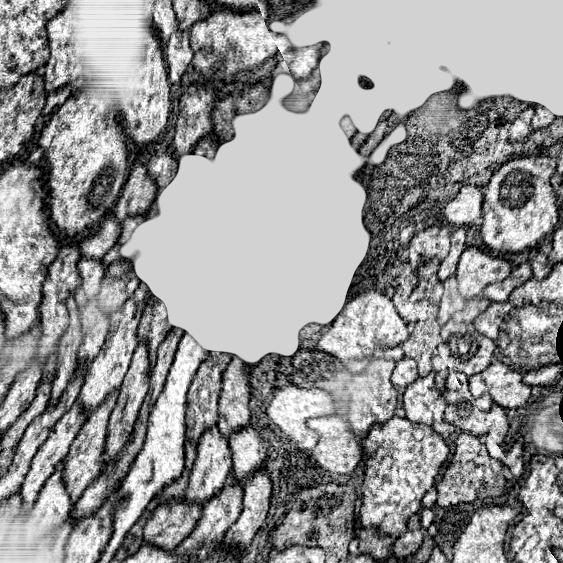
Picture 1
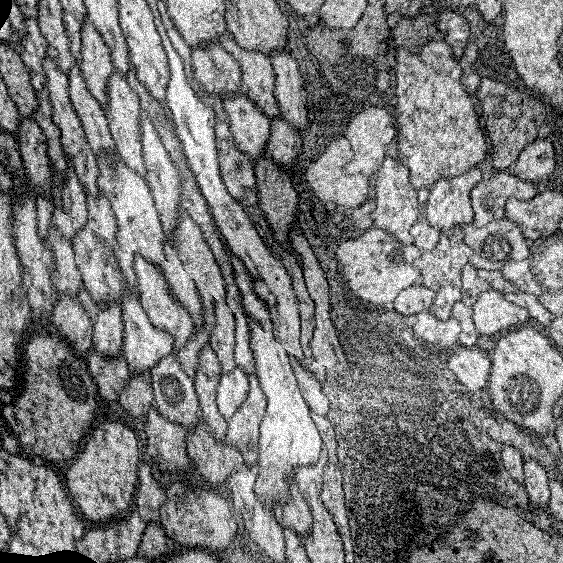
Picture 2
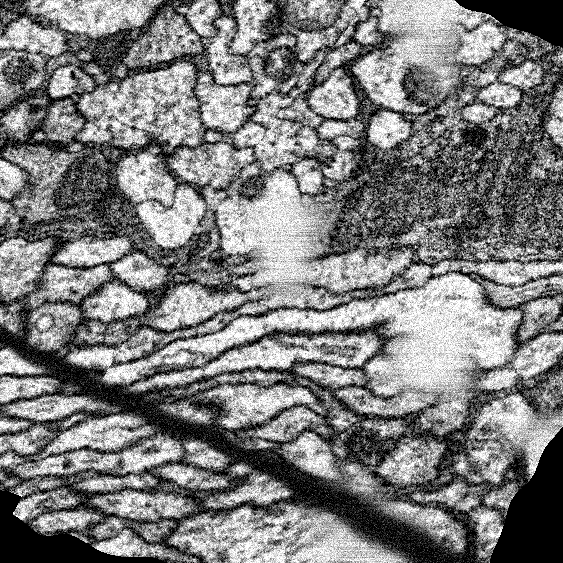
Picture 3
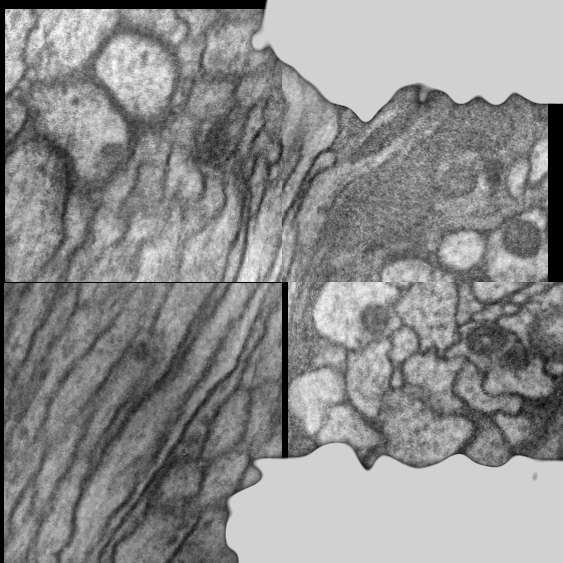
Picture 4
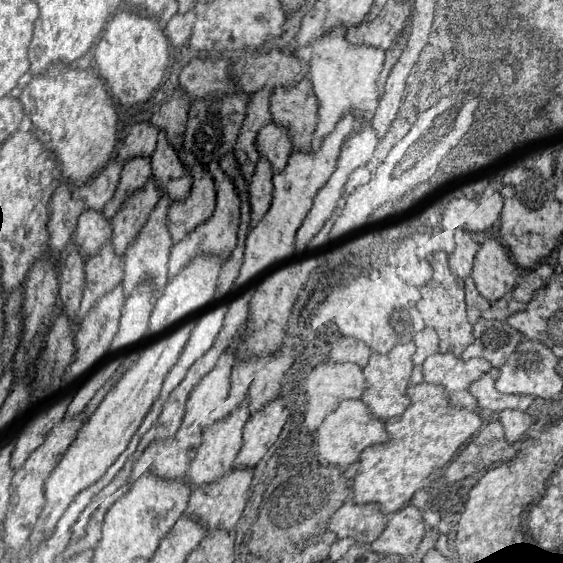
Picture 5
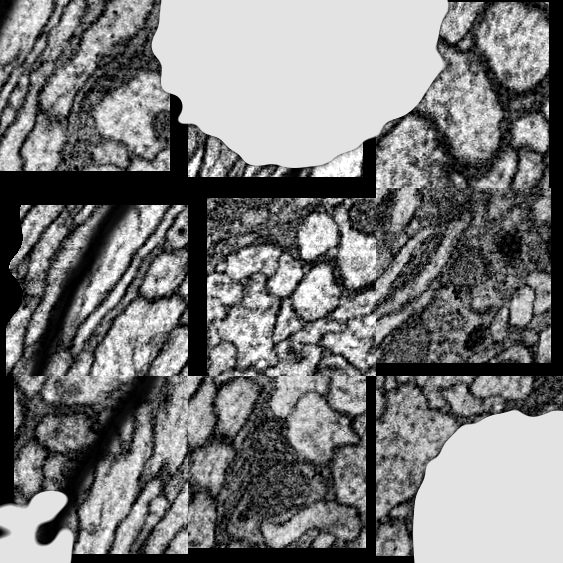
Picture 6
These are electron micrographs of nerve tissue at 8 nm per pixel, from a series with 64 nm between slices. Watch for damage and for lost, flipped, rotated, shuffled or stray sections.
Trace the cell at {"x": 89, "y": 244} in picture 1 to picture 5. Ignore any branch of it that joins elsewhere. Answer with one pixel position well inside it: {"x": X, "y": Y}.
{"x": 97, "y": 194}

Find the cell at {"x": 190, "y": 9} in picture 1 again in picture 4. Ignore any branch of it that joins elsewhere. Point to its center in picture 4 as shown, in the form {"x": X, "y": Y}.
{"x": 200, "y": 17}

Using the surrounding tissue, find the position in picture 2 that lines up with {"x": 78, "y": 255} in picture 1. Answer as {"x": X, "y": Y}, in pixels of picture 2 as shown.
{"x": 47, "y": 286}

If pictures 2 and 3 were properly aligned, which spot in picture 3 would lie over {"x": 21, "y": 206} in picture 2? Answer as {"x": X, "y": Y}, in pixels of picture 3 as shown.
{"x": 186, "y": 508}

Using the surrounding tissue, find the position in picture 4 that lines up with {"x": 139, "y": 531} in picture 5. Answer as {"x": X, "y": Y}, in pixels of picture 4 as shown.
{"x": 149, "y": 555}

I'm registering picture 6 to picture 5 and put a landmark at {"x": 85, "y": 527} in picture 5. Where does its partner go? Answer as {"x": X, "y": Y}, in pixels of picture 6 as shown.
{"x": 78, "y": 368}

